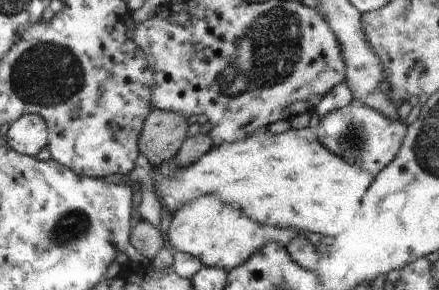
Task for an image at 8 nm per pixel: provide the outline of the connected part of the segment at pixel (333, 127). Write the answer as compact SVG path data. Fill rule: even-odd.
M352 104L343 108L335 109L320 118L315 129L318 138L327 150L339 155L339 158L346 159L351 166L358 166L366 170L373 178L382 172L395 157L398 156L405 140L405 126L401 120L387 118L374 107L363 104Z

